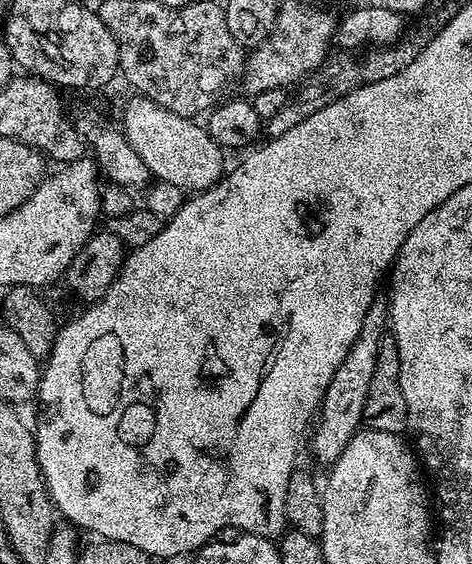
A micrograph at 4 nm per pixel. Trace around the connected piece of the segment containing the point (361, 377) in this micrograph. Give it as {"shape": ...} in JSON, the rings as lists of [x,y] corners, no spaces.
{"shape":[[[380,297],[373,299],[370,307],[366,309],[366,317],[362,317],[362,329],[358,337],[354,337],[350,353],[346,353],[346,361],[342,361],[342,365],[338,365],[337,371],[334,372],[334,377],[330,377],[330,385],[320,402],[318,418],[311,428],[312,455],[318,462],[325,465],[336,463],[342,449],[346,449],[346,445],[355,437],[356,432],[361,430],[366,393],[370,393],[370,381],[374,381],[374,365],[378,361],[378,349],[381,341],[386,338],[389,323],[387,302]]]}

